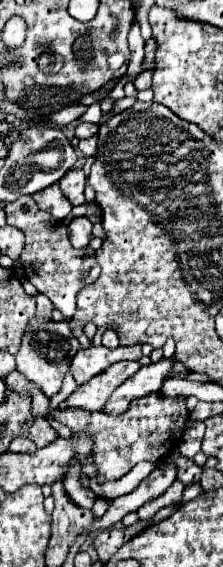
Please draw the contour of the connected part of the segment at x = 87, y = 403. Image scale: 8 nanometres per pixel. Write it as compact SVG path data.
M118 361L110 365L106 371L102 371L102 375L96 375L86 385L80 385L68 397L68 405L80 407L86 411L100 411L110 399L110 395L138 369L140 369L138 361Z

